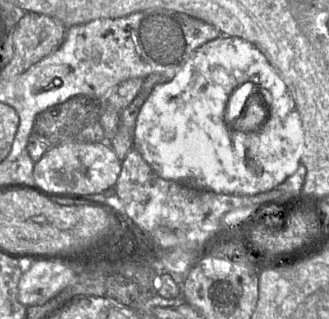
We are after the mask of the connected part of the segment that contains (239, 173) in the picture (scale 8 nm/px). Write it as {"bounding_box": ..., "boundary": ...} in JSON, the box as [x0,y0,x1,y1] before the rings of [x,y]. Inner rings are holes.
{"bounding_box":[133,35,304,195],"boundary":[[[221,35],[213,39],[201,47],[199,47],[193,56],[185,63],[185,65],[166,83],[157,85],[148,98],[143,103],[138,113],[134,131],[133,131],[133,145],[139,151],[145,161],[152,167],[152,169],[162,178],[187,184],[192,188],[201,188],[201,190],[211,190],[216,193],[236,194],[236,195],[256,195],[268,192],[281,183],[288,177],[293,175],[301,164],[301,157],[304,152],[304,133],[300,120],[300,116],[292,99],[292,96],[287,89],[285,83],[269,63],[267,58],[251,43],[240,38],[227,35]],[[241,86],[253,87],[256,86],[257,91],[262,96],[266,104],[266,115],[263,117],[261,126],[251,130],[239,130],[232,124],[225,120],[227,103],[232,93]]]}

